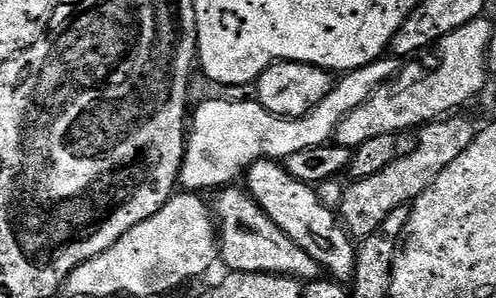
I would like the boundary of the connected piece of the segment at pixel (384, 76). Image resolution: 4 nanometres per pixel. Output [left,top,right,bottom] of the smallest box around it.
[180,57,394,193]

